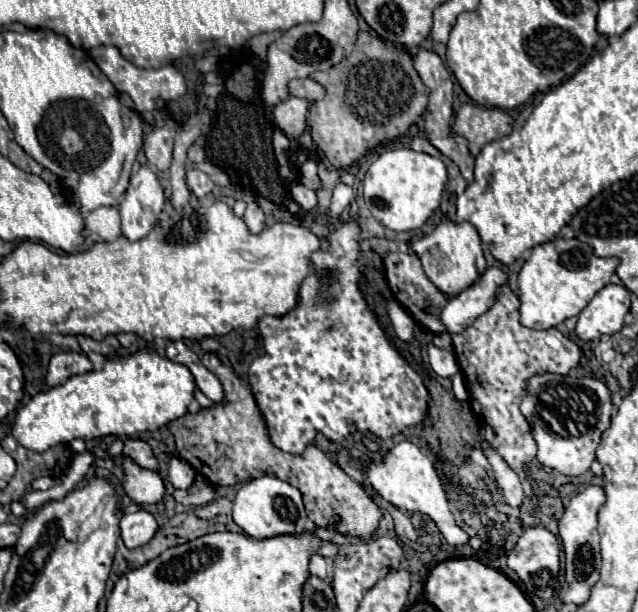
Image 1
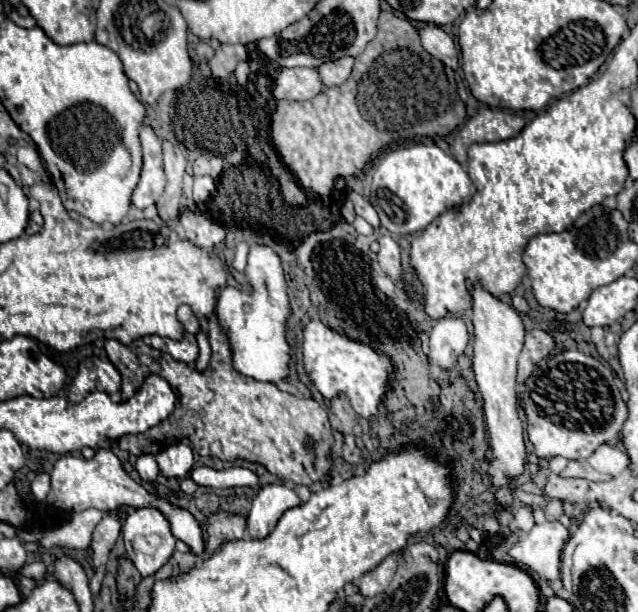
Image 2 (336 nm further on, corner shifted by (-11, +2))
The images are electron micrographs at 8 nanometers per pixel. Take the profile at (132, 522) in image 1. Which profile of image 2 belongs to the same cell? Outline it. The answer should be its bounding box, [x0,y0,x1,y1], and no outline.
[122,509,176,577]

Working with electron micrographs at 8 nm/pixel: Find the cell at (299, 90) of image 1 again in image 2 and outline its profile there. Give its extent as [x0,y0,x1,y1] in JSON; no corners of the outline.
[318,57,354,87]

